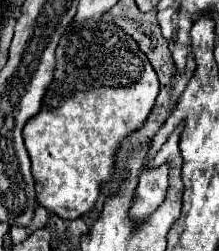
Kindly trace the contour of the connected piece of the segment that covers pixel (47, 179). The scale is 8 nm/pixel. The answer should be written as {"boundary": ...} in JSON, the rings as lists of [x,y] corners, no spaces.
{"boundary":[[[73,21],[61,35],[55,59],[57,67],[53,71],[53,81],[45,91],[41,111],[27,121],[23,141],[31,157],[37,201],[63,219],[77,219],[95,205],[101,183],[111,177],[113,155],[121,139],[133,133],[147,119],[159,93],[159,81],[149,59],[133,37],[107,21]]]}

